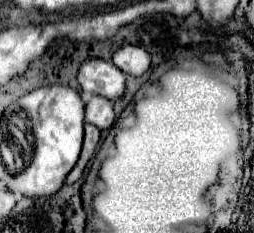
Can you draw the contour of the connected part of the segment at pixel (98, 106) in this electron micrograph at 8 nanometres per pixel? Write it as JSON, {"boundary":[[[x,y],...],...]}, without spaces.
{"boundary":[[[93,96],[85,108],[85,122],[95,124],[101,130],[107,130],[107,128],[111,128],[113,120],[115,120],[113,104],[109,100],[105,100],[103,96]]]}

